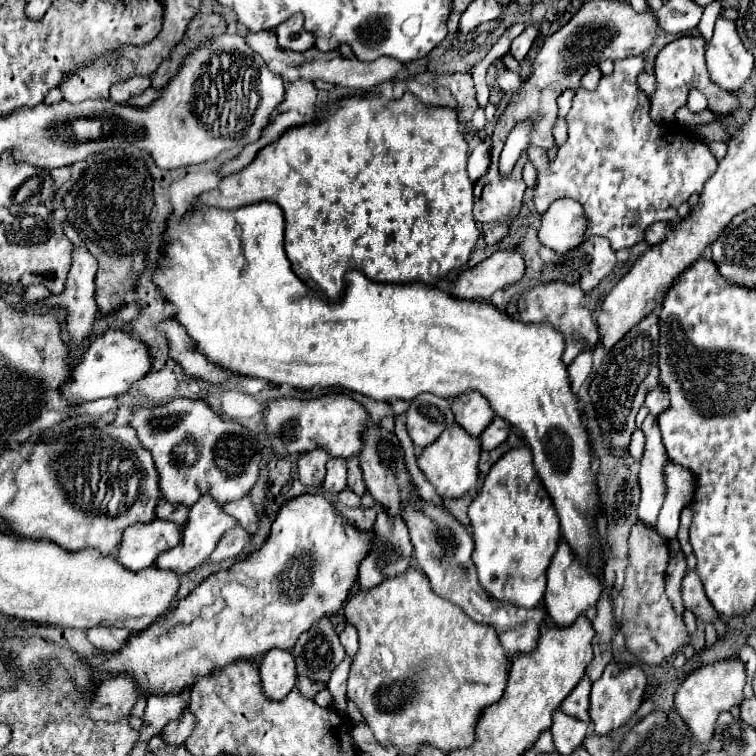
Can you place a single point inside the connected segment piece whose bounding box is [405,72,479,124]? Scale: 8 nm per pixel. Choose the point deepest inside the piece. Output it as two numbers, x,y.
457,91

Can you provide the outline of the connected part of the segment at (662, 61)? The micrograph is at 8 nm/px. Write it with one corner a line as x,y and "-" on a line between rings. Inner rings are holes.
681,36
667,44
655,58
655,78
657,78
657,92
651,98
651,118
659,124
673,122
675,112
685,106
687,92
697,88
709,100
709,110
715,114
735,114
739,110
739,100
735,94
717,88
705,70
705,40
701,36

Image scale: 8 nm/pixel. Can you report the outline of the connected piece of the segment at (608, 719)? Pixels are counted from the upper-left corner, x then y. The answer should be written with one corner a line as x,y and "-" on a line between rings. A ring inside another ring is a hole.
609,662
601,678
595,680
591,686
589,720
593,724
593,732
609,734
611,730
617,730
621,724
625,724
637,712
643,700
643,690
645,690
645,674
641,672
639,666
623,666
617,662

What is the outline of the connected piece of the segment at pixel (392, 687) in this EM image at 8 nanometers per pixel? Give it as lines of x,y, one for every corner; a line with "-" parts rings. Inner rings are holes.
407,568
401,576
385,580
367,592
357,592
345,602
343,612
359,634
359,652
353,656
347,680
347,698
357,704
375,740
399,748
399,754
415,754
421,744
431,744
441,752
467,748
475,740
473,730
481,710
495,704
507,684
507,658
495,630
473,622
459,606
439,598
431,590
427,576
415,568
-
397,684
407,688
399,708

